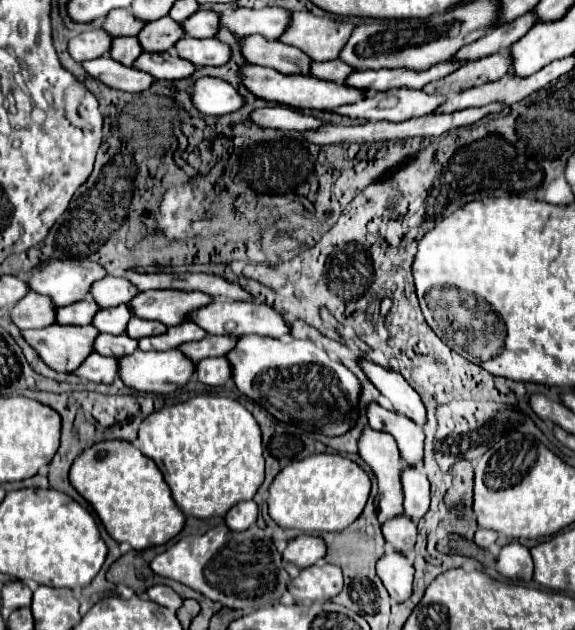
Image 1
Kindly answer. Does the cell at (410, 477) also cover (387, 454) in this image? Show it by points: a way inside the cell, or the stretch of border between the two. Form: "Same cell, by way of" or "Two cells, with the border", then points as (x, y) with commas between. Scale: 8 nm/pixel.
Two cells, with the border (402, 463), (400, 479), (403, 487), (404, 513)

